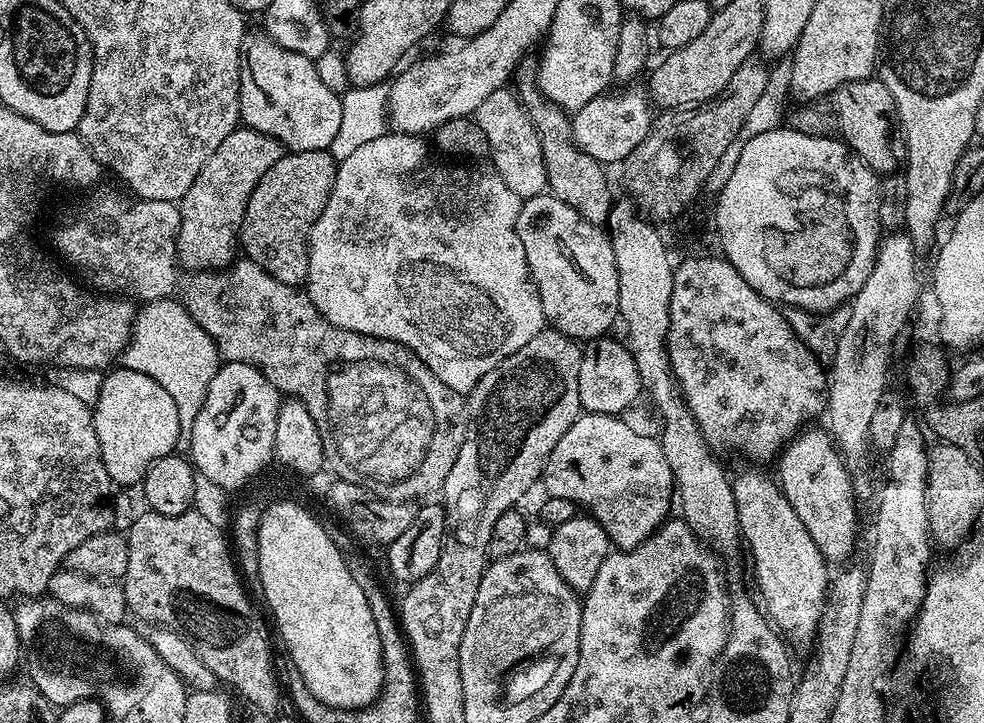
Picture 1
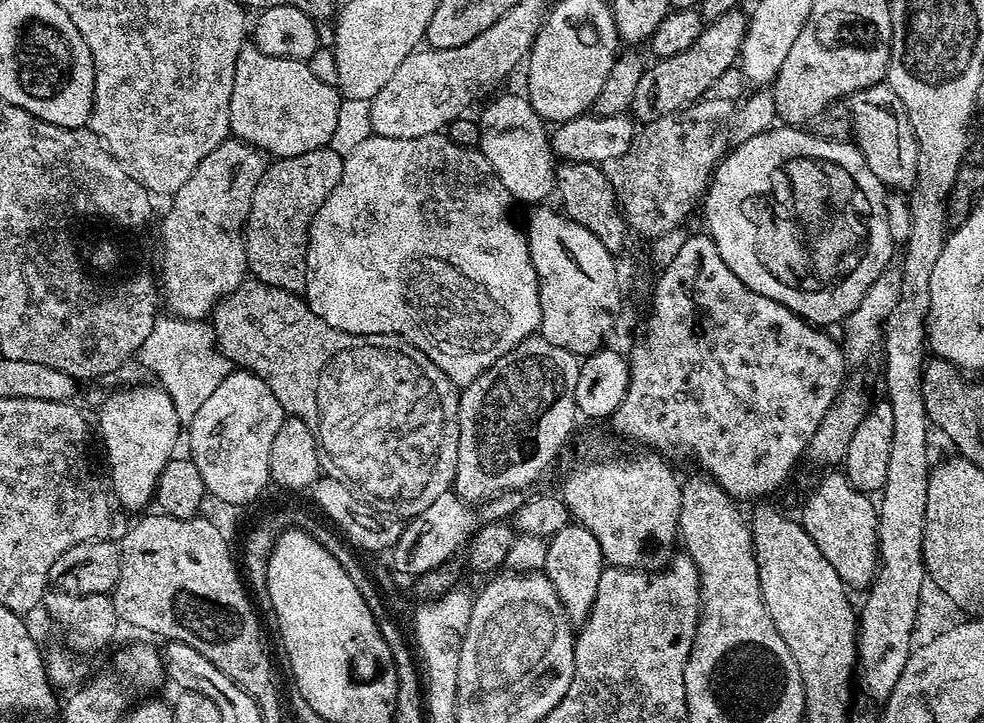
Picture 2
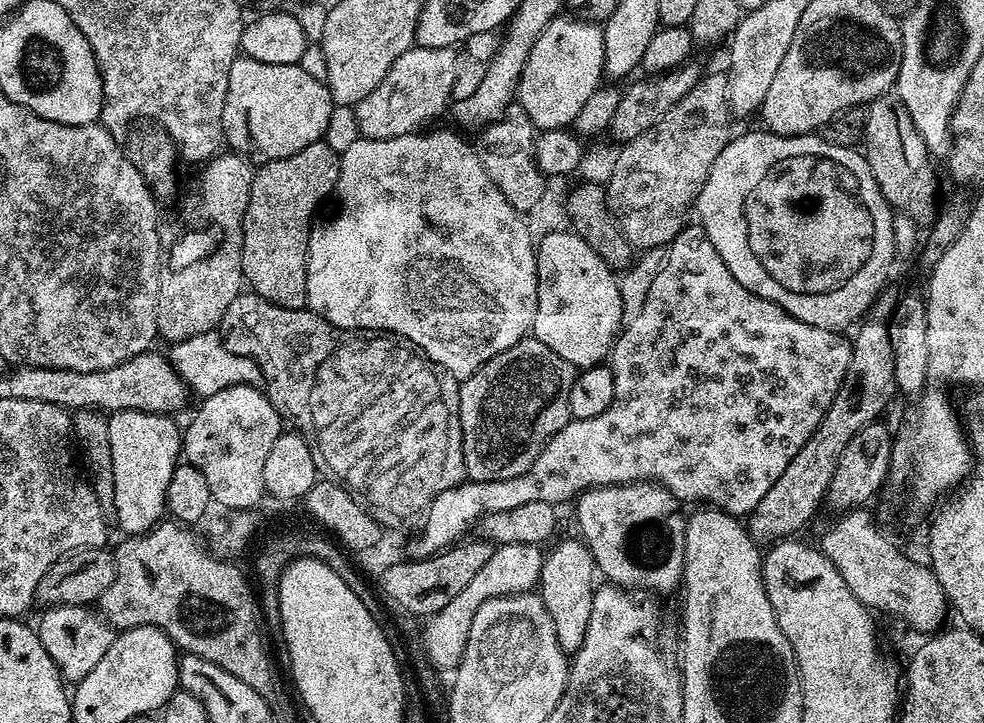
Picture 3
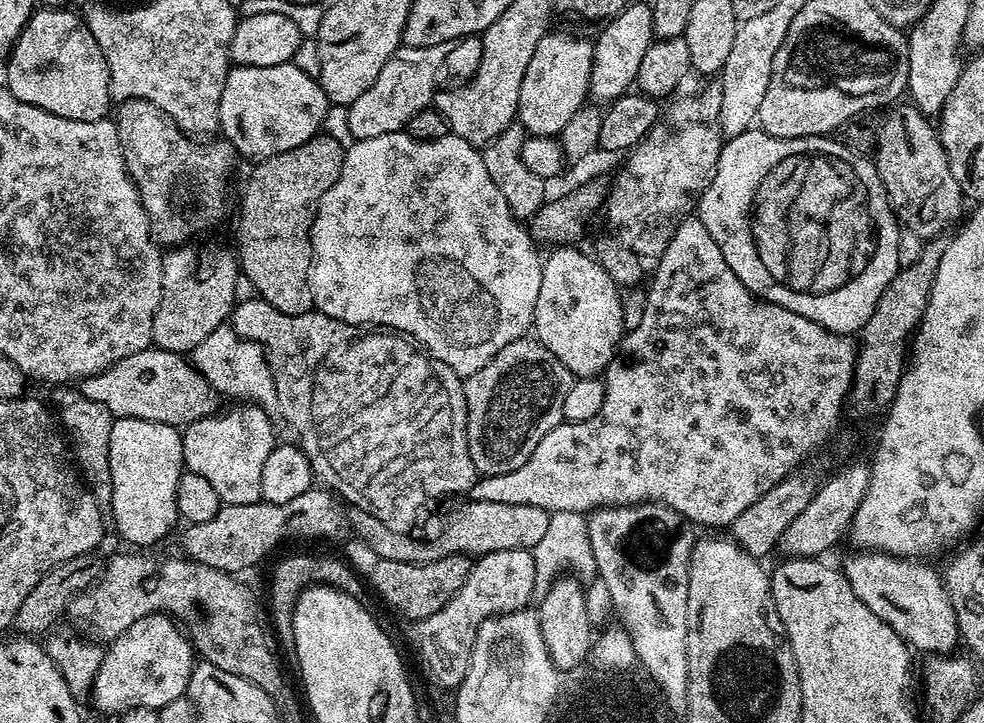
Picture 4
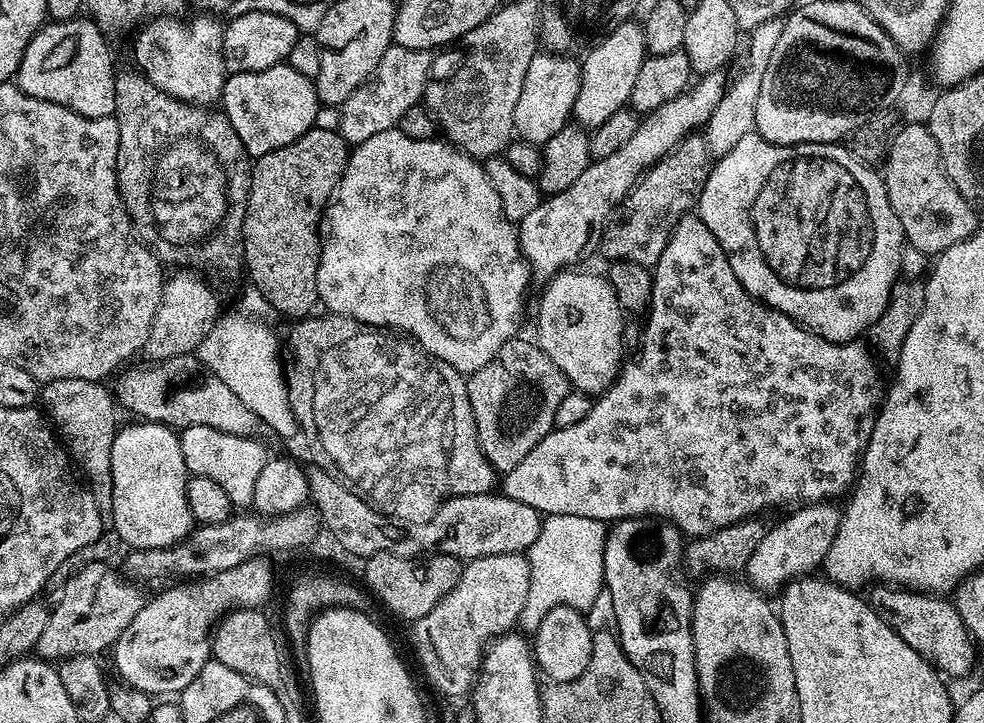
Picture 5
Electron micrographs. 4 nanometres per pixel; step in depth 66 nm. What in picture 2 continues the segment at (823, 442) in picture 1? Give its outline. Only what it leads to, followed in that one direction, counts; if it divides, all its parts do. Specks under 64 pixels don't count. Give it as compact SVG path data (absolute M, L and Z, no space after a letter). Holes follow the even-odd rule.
M828 470L804 500L804 509L798 513L801 526L814 538L814 546L822 550L822 558L838 570L838 578L849 589L867 589L878 567L876 527L880 521L877 505L871 495L862 493L848 481L840 470Z

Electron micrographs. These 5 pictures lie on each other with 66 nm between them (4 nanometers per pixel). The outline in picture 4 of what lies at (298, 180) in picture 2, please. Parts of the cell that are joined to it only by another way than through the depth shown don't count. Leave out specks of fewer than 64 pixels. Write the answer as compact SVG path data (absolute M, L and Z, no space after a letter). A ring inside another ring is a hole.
M318 134L314 138L310 138L306 142L302 142L302 146L294 146L294 150L286 150L282 154L274 154L274 158L266 158L259 161L255 165L256 168L248 176L248 181L244 184L244 197L240 200L240 248L238 247L238 263L243 279L252 283L252 288L259 299L266 301L270 306L274 306L274 310L278 310L282 314L306 314L313 311L312 291L310 290L310 266L312 265L312 219L316 216L316 207L322 198L322 194L326 194L326 190L330 190L330 186L334 186L334 182L340 177L342 170L342 162L344 161L345 145L334 142L334 138Z

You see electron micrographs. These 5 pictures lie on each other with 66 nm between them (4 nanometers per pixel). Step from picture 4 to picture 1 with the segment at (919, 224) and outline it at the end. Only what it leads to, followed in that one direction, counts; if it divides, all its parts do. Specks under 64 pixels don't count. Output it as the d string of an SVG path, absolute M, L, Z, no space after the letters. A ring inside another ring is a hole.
M879 78L855 80L837 88L834 93L836 126L845 144L877 174L892 174L906 161L906 142L900 120L896 117L896 103L890 90Z

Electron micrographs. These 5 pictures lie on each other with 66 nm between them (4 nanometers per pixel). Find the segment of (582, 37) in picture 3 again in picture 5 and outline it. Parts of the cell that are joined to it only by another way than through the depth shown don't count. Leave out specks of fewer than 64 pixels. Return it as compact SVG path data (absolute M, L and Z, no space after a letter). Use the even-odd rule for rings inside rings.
M540 50L530 62L530 70L526 70L526 82L522 82L518 106L514 106L514 132L519 139L542 146L573 119L581 61L571 60L570 57L568 54Z

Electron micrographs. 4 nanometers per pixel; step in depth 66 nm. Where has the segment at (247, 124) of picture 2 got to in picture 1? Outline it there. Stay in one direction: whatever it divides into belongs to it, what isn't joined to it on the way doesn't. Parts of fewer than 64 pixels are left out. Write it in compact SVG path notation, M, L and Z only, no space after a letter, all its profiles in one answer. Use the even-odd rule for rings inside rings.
M257 30L257 32L249 31L244 38L244 50L240 61L240 119L243 127L253 128L262 134L266 134L270 138L274 138L280 144L283 144L288 152L305 152L306 150L328 150L331 149L334 137L338 135L338 125L342 122L342 102L340 96L334 90L329 90L322 82L322 78L318 78L318 70L313 60L306 58L302 54L294 54L294 50L286 50L282 46L278 46L278 42L274 42L269 38L267 32Z

